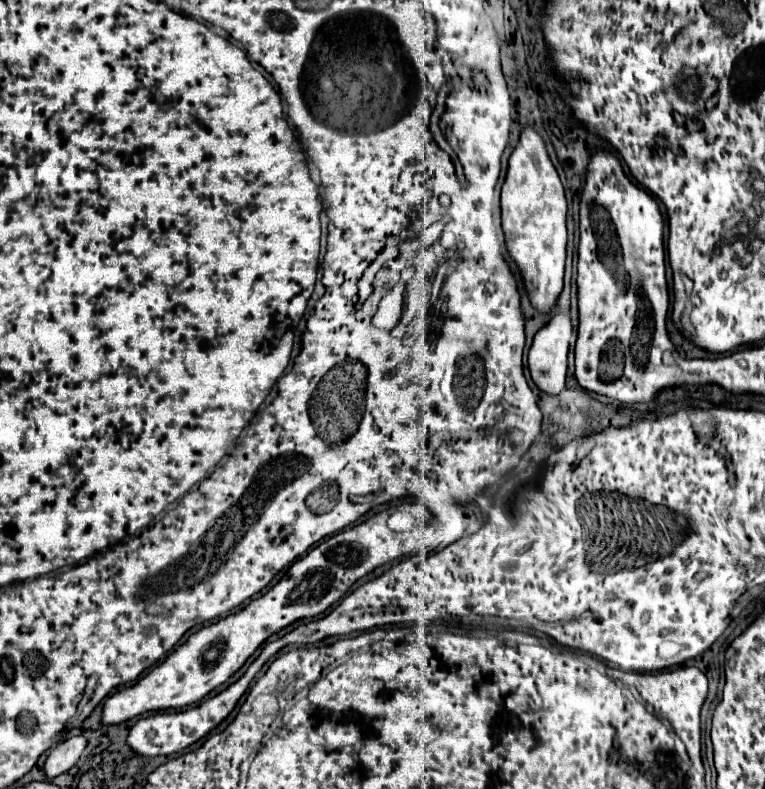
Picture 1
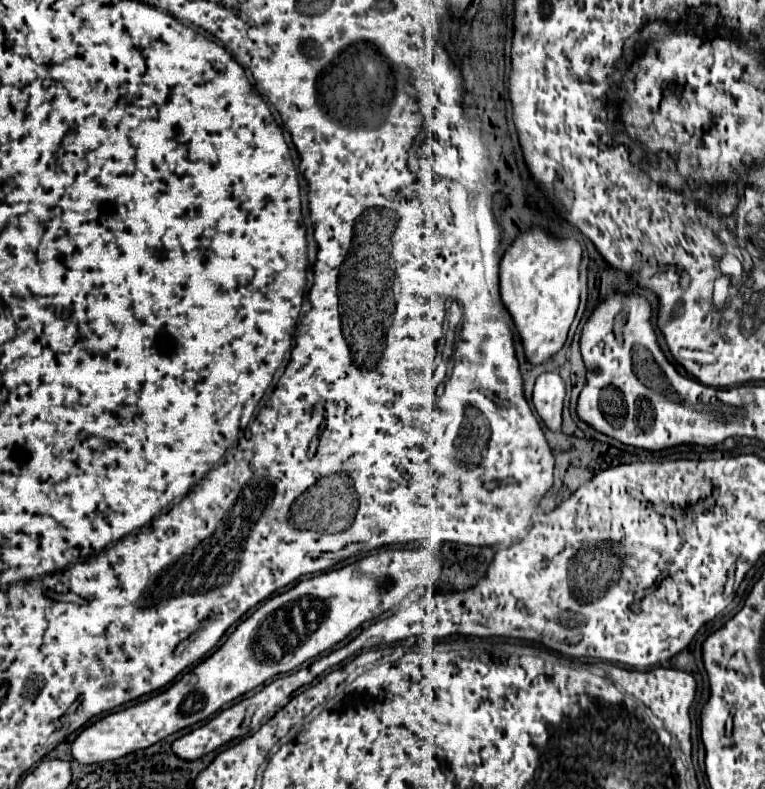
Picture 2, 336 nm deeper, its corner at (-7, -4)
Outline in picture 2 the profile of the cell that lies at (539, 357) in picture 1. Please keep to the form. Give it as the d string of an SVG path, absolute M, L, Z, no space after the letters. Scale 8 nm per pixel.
M543 372L533 390L533 406L541 420L555 432L561 430L565 382L557 372Z

